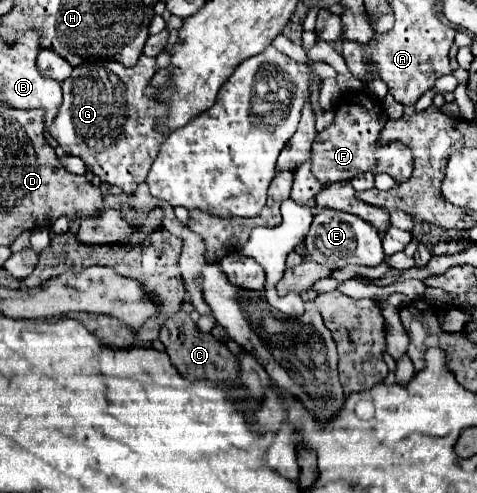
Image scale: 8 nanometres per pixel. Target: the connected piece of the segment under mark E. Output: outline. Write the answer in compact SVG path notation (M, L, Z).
M319 209L311 229L305 237L305 247L313 261L329 265L333 269L343 269L345 265L379 265L385 259L381 239L375 227L361 217L337 209Z

